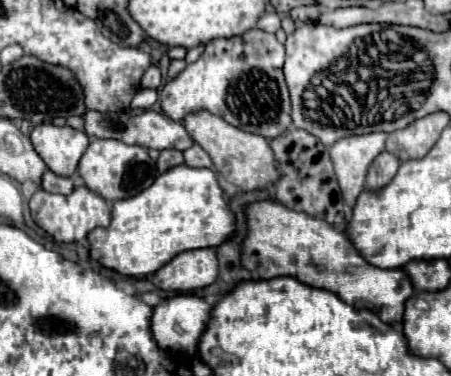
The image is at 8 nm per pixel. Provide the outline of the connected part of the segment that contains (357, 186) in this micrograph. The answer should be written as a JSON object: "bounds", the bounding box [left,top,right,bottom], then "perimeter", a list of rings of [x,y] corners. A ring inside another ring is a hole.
{"bounds":[330,132,388,208],"perimeter":[[[372,132],[342,138],[330,148],[330,158],[334,162],[338,184],[350,208],[354,208],[356,198],[366,188],[366,174],[370,162],[374,162],[374,158],[380,152],[384,152],[386,138],[388,138],[386,132]]]}

